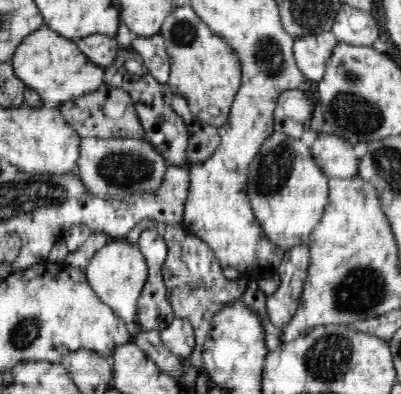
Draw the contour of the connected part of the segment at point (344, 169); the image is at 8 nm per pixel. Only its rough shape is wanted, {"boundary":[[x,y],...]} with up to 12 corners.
{"boundary":[[320,131],[310,146],[328,178],[358,176],[353,145]]}

